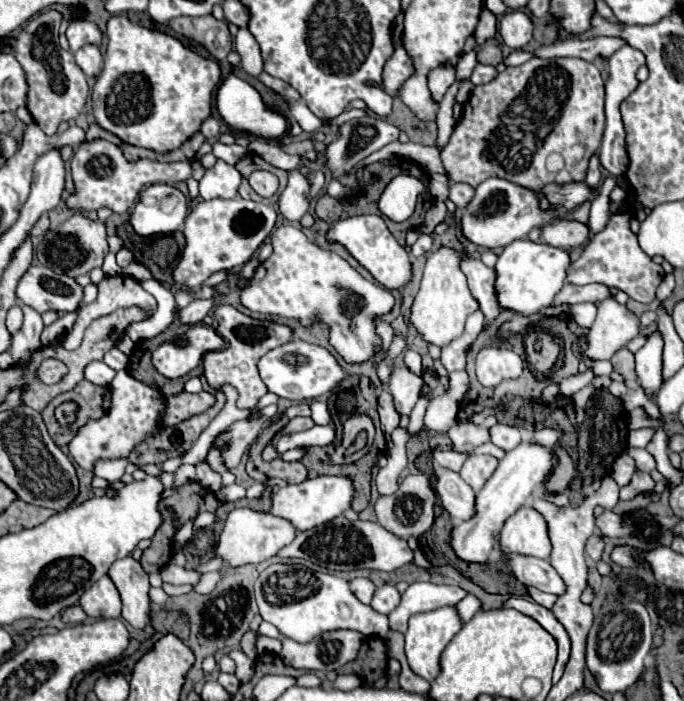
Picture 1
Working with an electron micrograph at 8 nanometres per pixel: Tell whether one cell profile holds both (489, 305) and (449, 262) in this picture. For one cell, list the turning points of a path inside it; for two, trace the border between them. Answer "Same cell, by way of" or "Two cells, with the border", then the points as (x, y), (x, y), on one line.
Two cells, with the border (480, 259), (467, 258), (460, 263), (460, 267), (467, 277), (472, 295), (479, 301), (480, 309)

